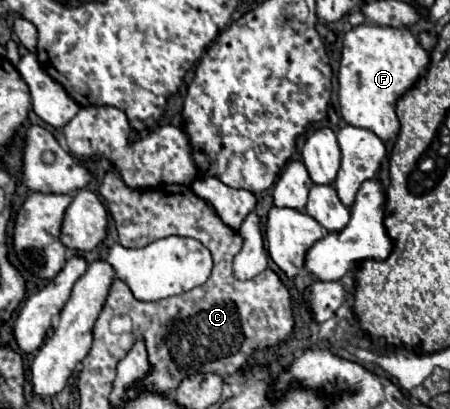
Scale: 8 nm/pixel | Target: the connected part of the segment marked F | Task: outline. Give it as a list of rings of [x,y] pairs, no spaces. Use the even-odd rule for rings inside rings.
[[[360,24],[348,30],[342,40],[342,60],[338,70],[338,100],[340,114],[350,126],[372,130],[382,140],[394,140],[400,122],[394,106],[404,90],[412,88],[416,78],[428,66],[428,52],[420,46],[418,38],[408,28],[386,28],[374,24]]]

